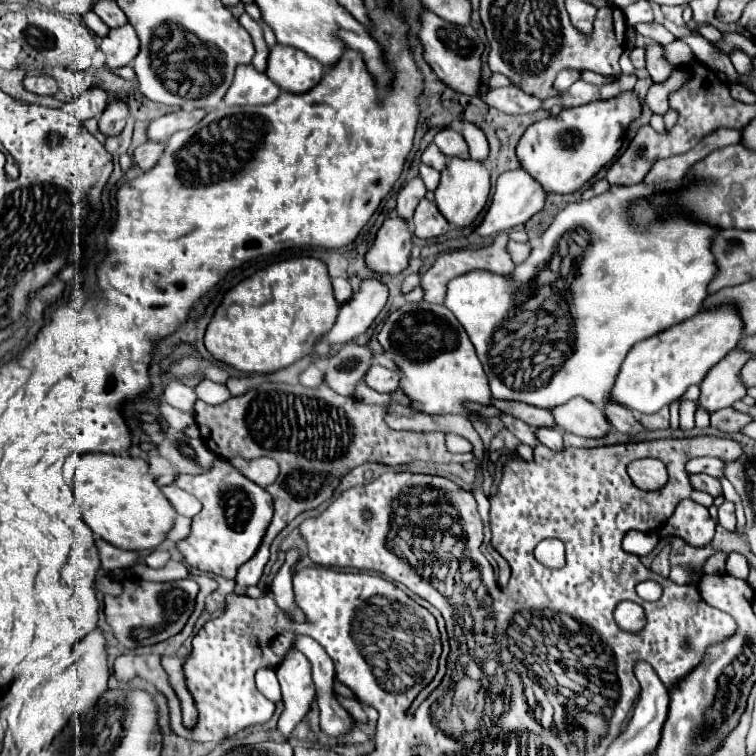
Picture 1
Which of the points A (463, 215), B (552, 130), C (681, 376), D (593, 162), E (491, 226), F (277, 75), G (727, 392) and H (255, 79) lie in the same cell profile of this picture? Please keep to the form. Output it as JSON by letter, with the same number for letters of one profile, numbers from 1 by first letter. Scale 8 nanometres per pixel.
{"A":1,"B":2,"C":3,"D":2,"E":4,"F":5,"G":6,"H":7}

